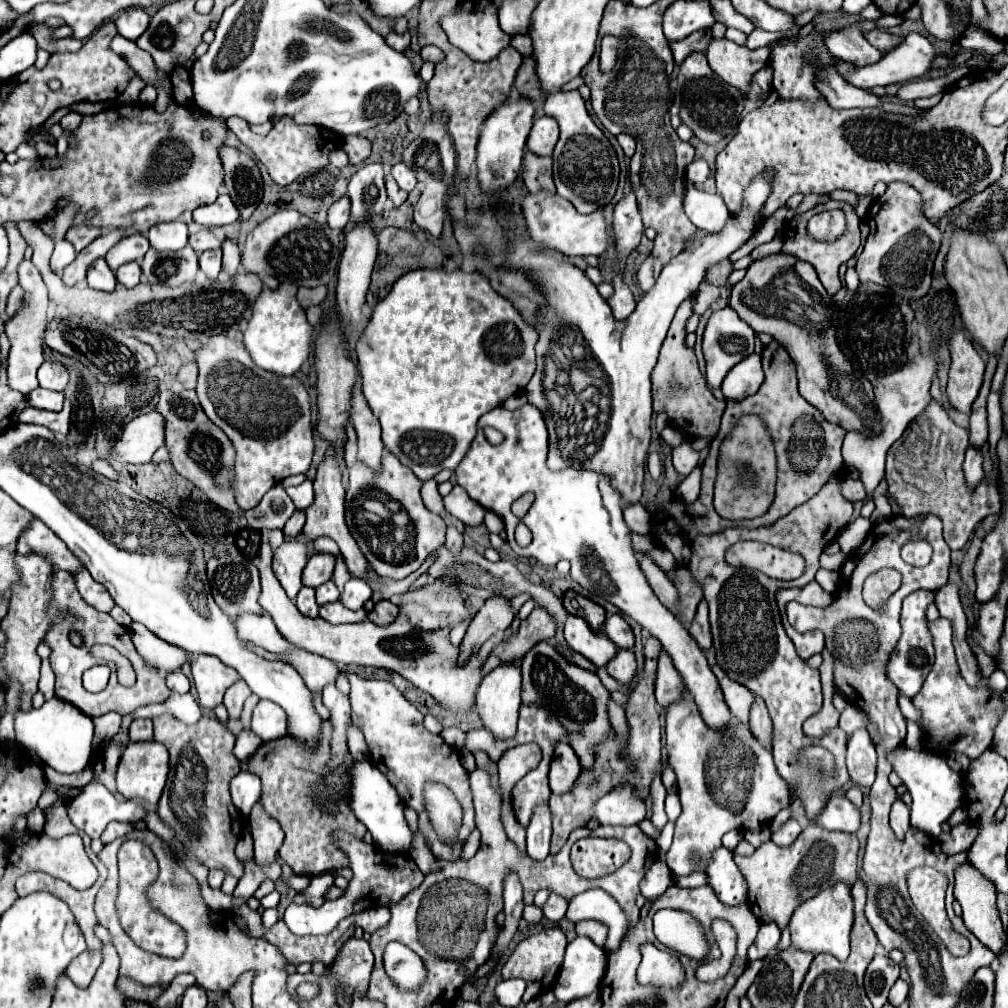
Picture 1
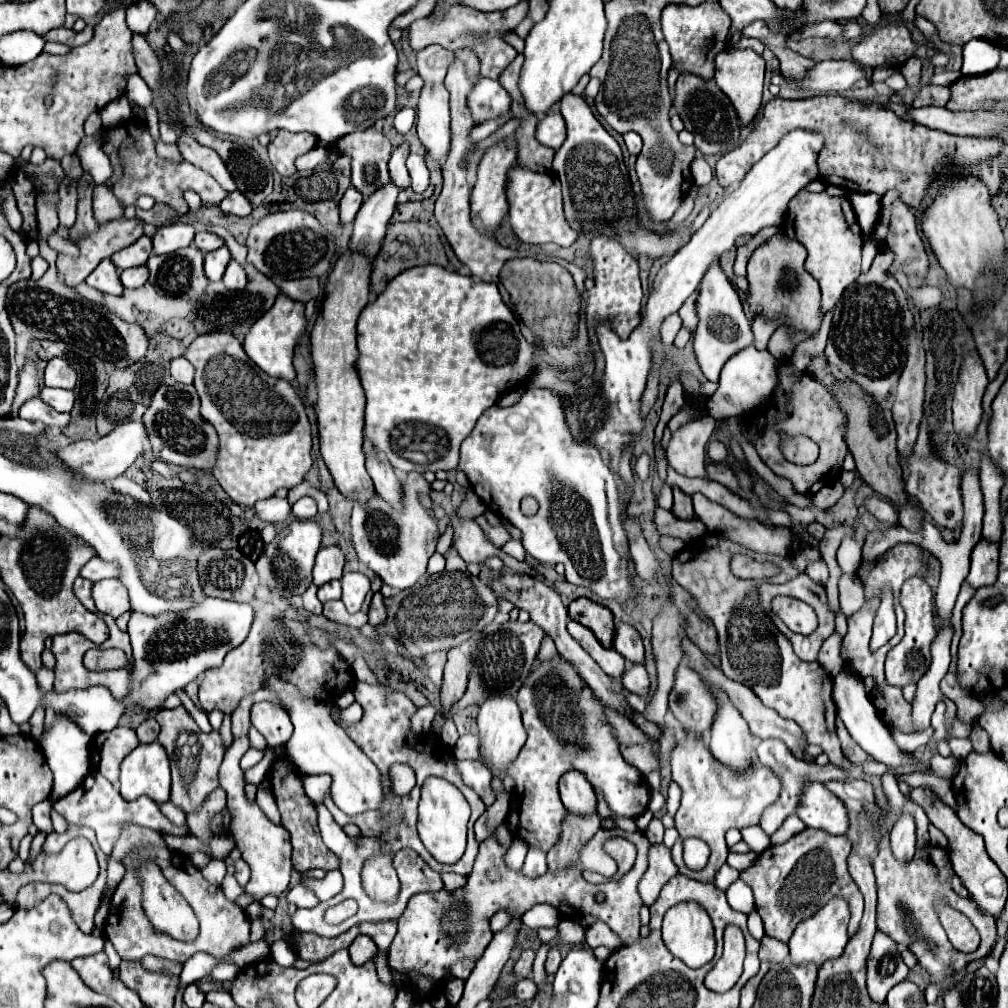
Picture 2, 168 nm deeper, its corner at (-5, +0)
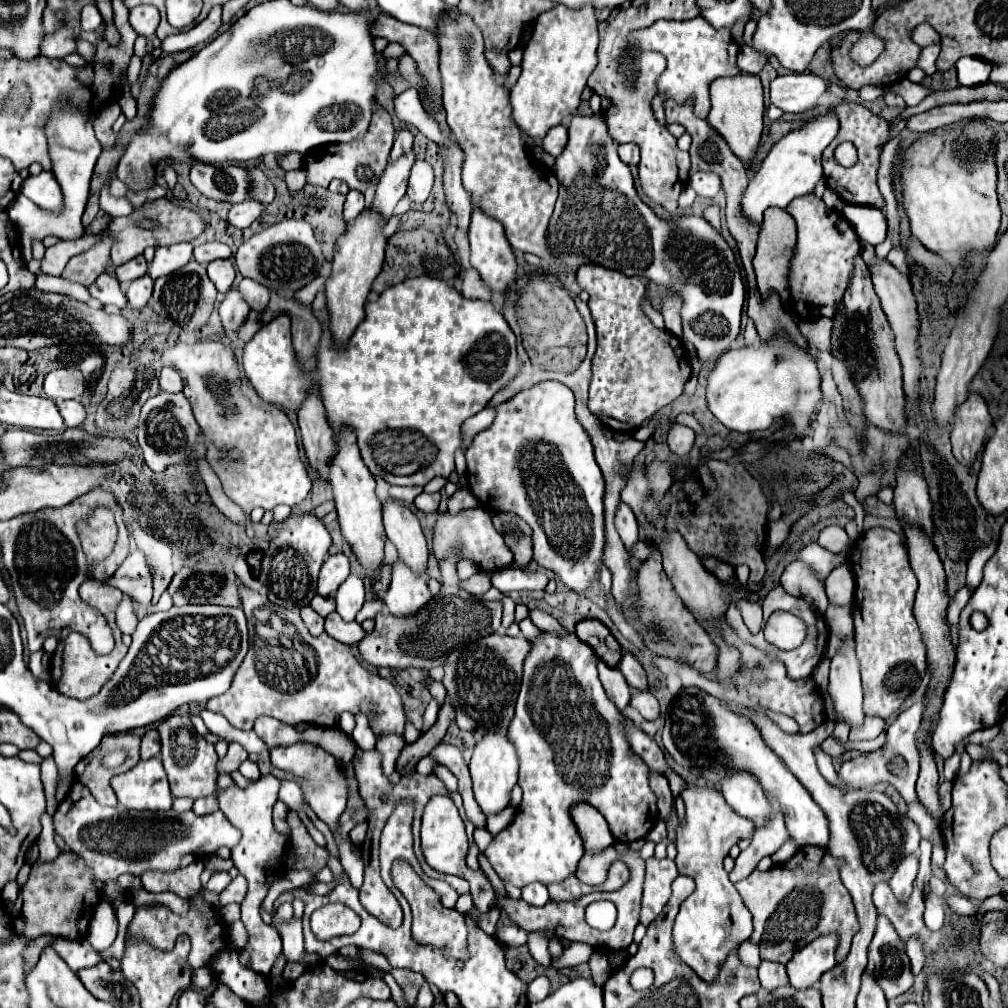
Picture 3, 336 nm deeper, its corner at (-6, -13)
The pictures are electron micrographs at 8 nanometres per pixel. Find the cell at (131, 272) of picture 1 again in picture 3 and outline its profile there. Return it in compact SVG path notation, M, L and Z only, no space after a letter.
M144 275L144 277L134 279L132 283L128 283L124 287L124 291L126 291L130 307L142 309L148 303L148 299L152 297L152 287L154 287L154 281L152 281L150 275Z

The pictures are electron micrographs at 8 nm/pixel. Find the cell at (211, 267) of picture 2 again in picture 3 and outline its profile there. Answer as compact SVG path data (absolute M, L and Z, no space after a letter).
M216 259L208 265L208 277L212 279L212 283L216 285L216 289L220 293L226 293L232 283L234 283L234 277L236 277L236 271L234 271L234 265L230 259Z

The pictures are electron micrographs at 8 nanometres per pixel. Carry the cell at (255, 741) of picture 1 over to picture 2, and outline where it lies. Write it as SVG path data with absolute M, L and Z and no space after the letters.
M241 736L239 740L233 740L229 750L225 752L223 764L219 768L219 784L227 792L227 810L231 812L233 820L229 826L229 832L235 838L237 848L243 854L243 860L251 868L251 880L245 886L245 892L255 896L255 902L259 902L267 894L281 894L289 886L291 878L291 844L289 844L289 832L283 826L277 826L267 820L267 816L261 812L261 808L255 802L249 802L245 798L245 782L243 782L243 770L239 768L241 756L251 748L249 738Z

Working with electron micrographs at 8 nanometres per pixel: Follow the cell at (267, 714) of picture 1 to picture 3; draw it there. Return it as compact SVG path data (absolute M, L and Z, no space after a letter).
M258 717L254 723L254 731L268 745L268 749L280 747L280 745L286 747L296 741L306 741L306 737L302 737L302 733L296 733L292 725L286 725L272 717Z

